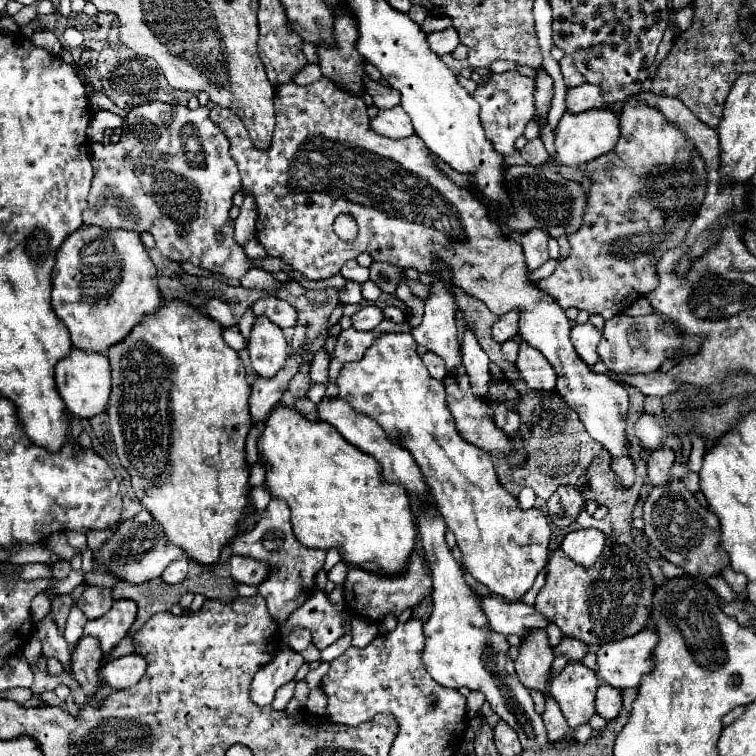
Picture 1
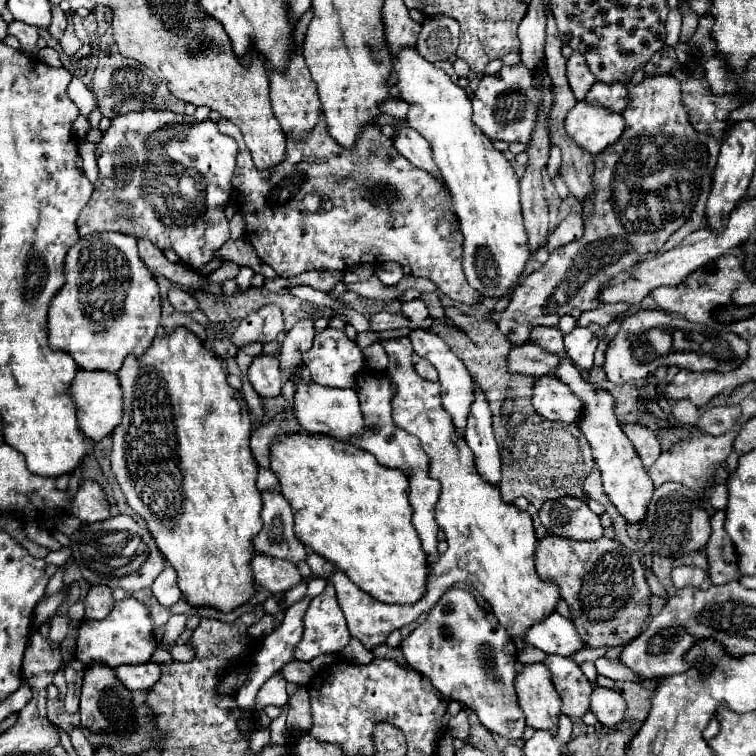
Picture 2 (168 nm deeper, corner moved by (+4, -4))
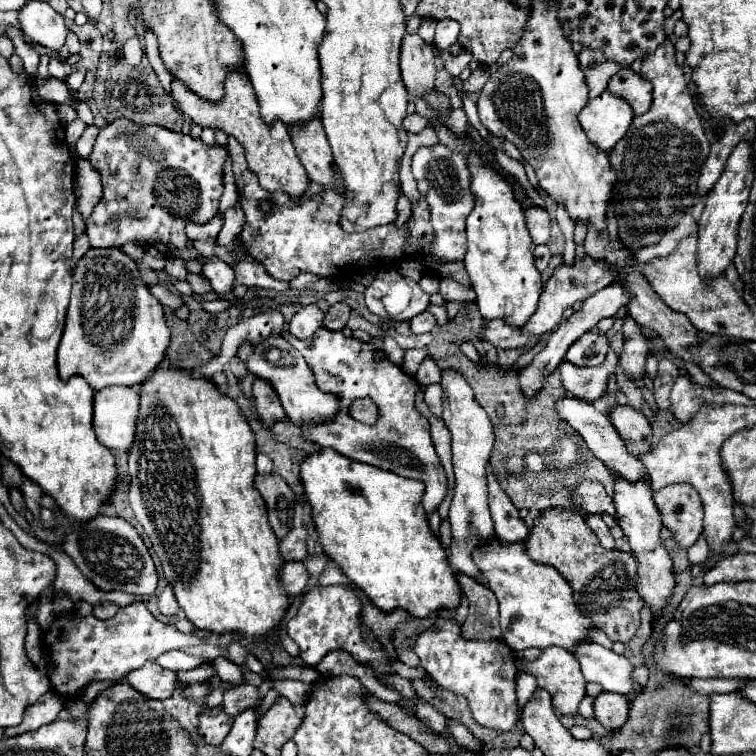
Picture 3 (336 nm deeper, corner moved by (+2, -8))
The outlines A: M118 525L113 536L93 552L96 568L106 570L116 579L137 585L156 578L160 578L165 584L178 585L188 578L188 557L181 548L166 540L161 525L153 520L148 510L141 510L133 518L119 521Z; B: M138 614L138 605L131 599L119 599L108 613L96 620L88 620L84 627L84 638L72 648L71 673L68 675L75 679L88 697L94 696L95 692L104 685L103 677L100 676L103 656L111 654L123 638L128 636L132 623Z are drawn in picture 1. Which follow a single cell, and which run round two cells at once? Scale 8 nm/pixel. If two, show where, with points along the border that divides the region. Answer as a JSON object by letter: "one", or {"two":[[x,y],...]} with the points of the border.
{"A":{"two":[[185,557],[181,556],[174,559],[164,568],[160,577]]},"B":{"two":[[84,636],[92,636],[99,644],[103,655]]}}

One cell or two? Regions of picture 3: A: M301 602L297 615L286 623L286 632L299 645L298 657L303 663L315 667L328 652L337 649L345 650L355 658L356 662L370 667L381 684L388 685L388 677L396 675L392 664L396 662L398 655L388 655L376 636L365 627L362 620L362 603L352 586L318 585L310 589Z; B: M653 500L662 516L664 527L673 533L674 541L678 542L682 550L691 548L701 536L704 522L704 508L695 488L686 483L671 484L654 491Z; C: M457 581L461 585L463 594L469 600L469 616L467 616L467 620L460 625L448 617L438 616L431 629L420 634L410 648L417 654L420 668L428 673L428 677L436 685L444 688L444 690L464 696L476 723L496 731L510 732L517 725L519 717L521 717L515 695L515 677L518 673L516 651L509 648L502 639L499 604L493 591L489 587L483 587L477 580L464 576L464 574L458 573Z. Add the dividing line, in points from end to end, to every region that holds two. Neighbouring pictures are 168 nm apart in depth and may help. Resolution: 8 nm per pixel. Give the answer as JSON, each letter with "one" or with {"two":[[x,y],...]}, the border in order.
{"A":"one","B":"one","C":{"two":[[461,625],[460,633],[465,639],[501,639]]}}

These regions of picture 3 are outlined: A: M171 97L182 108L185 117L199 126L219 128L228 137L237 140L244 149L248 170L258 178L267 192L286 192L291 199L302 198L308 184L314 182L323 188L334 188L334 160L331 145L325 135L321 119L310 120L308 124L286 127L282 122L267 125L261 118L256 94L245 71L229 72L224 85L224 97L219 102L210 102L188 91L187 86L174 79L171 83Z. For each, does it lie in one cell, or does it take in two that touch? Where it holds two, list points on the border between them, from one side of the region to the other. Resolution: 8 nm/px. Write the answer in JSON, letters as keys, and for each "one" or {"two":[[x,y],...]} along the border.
{"A":{"two":[[289,128],[287,131],[292,146],[310,181]]}}

